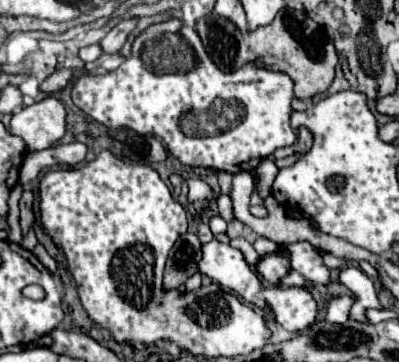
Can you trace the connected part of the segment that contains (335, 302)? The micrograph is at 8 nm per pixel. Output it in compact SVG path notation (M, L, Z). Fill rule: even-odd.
M350 296L332 298L328 302L328 308L326 308L326 320L330 320L330 322L346 322L348 320L348 310L352 308L352 304L354 304L354 298L350 298Z

